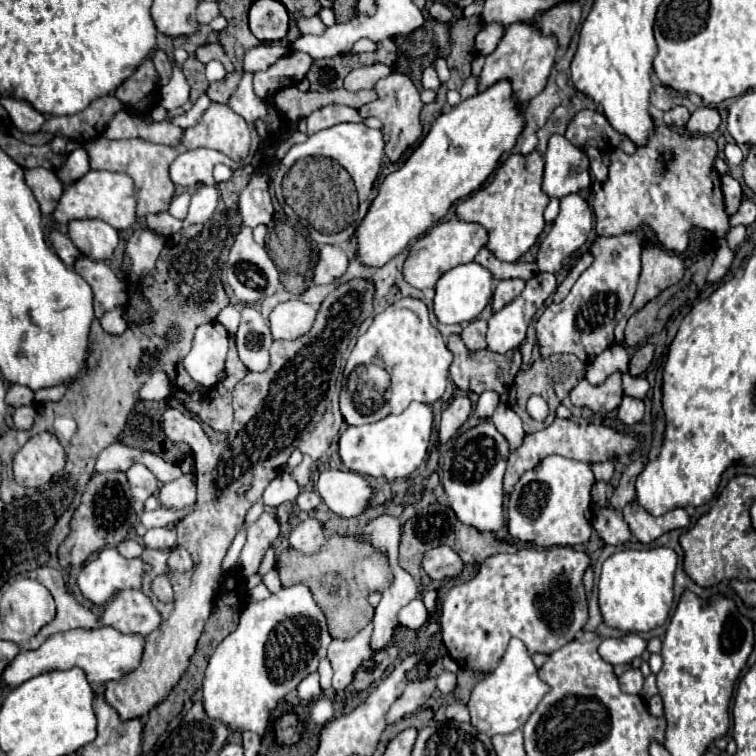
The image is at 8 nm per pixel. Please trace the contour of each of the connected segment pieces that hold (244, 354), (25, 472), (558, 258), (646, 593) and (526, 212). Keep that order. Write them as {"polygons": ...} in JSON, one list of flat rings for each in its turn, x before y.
{"polygons":[[[247,305,241,309,241,323,239,323,235,337,237,337,237,353,239,353,239,359,245,363,245,367,249,371,265,371,269,365,269,347,273,339,271,339,269,325,257,307]],[[42,432,27,439,13,457,15,481,23,487,41,487,65,467,65,451,57,437]],[[567,195,561,199,561,211,551,225,551,231,539,245,537,267,539,271,559,273,565,257,581,249,587,235,581,229,593,227,593,211,579,195]],[[669,547,657,549,625,549,611,555,601,567,599,609,603,623,623,633,641,633,661,627,673,605,673,573,677,553]],[[537,151,529,155,511,153,495,171,495,177,489,185,481,187,457,205,455,213,459,221,479,223,487,229,489,241,485,247,499,257,499,261,517,261,525,251,529,251,545,227,543,211,549,203,549,197,541,191,543,167,543,157]]]}

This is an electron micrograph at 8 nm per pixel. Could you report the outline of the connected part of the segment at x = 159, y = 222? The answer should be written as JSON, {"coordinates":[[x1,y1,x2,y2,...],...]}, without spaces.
{"coordinates":[[167,211,157,213,157,215,153,217,153,229,155,229,157,233,161,233,163,237,169,237,169,235,177,233,181,227,183,227,183,223,181,223,179,219,171,217]]}

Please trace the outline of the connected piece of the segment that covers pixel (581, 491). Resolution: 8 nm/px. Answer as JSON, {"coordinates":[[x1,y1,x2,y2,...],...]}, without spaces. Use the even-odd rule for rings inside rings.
{"coordinates":[[549,455,535,469,523,473,509,495,509,533,519,541,531,541,539,547,579,545,591,537,591,485,595,483,589,463],[549,485,549,497,547,497]]}

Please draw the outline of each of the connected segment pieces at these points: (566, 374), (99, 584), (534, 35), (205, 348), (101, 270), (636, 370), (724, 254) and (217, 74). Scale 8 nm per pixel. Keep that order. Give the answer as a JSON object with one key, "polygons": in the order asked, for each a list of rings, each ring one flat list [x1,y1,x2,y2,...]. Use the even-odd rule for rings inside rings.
{"polygons":[[[551,355,549,359,539,359,535,361,529,369,521,369,517,375,515,375,515,381,511,385,511,391,509,391,509,403,511,403,511,409,523,419,523,429,525,433,535,433,543,427,547,427,553,419,555,419,555,409,561,405,563,401,563,395,557,393,557,385,555,383,575,383,579,379,585,377,585,371,587,371,587,365,583,361,579,361,575,355],[531,395,541,395,547,403,549,403,549,417,545,423,537,423,529,417,527,409,525,409,525,403]],[[105,547,93,561,85,563,77,575,77,587,93,605,105,605,123,589,141,589,149,565,137,559,125,559,113,547]],[[515,23,509,29,505,29,505,35,503,35,499,47,491,55,487,55,483,71,479,75,477,91,485,91,493,83,507,79,513,87,513,97,517,99,517,103,527,103,545,89,547,77,553,67,555,53,557,53,555,37,543,37,539,27]],[[217,321,201,325,195,333,191,351,185,357,185,369,205,389,213,387,219,379,219,373,223,371,225,355,227,329]],[[87,257,79,259,75,263,75,273,79,273,93,289,93,301,95,301,95,317,101,319,101,315,117,305,127,305,127,283,121,279,111,267,107,267,103,261,91,261]],[[645,343,643,347,635,349,633,357,629,359,629,373,635,377,635,375,641,375,647,371,647,367,651,365,651,359,653,359,653,353,655,353,655,347,651,343]],[[719,239,717,255,715,255,715,259,713,259,713,265,711,265,711,269,709,269,709,277,707,277,711,283,719,281,719,279,727,273,729,265,731,265,731,261,733,261,733,255,735,255,735,253,729,249,727,241,725,241,725,239]],[[209,61,209,63,207,63,207,71,205,71,205,75,207,75,207,79,213,83,213,81,223,79,227,73,225,73,225,69,223,69,223,65,221,65,219,61]]]}

